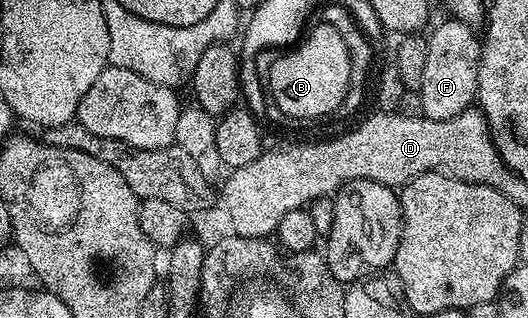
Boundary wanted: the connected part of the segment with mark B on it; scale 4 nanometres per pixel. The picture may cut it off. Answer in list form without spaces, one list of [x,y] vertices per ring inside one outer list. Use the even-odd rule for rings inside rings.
[[[318,21],[316,25],[313,31],[309,30],[292,48],[278,53],[275,64],[270,68],[268,93],[289,120],[336,115],[339,104],[343,104],[349,90],[351,60],[347,56],[343,39],[326,22]]]

